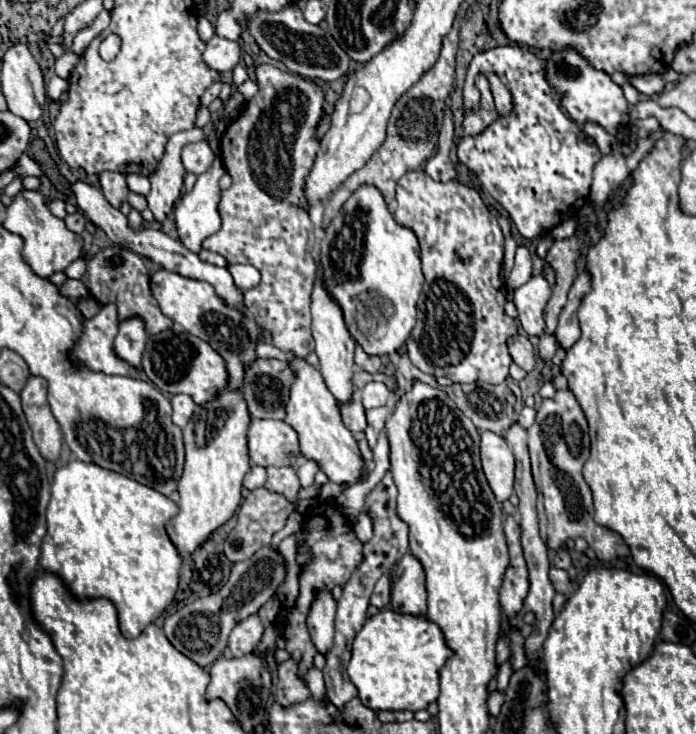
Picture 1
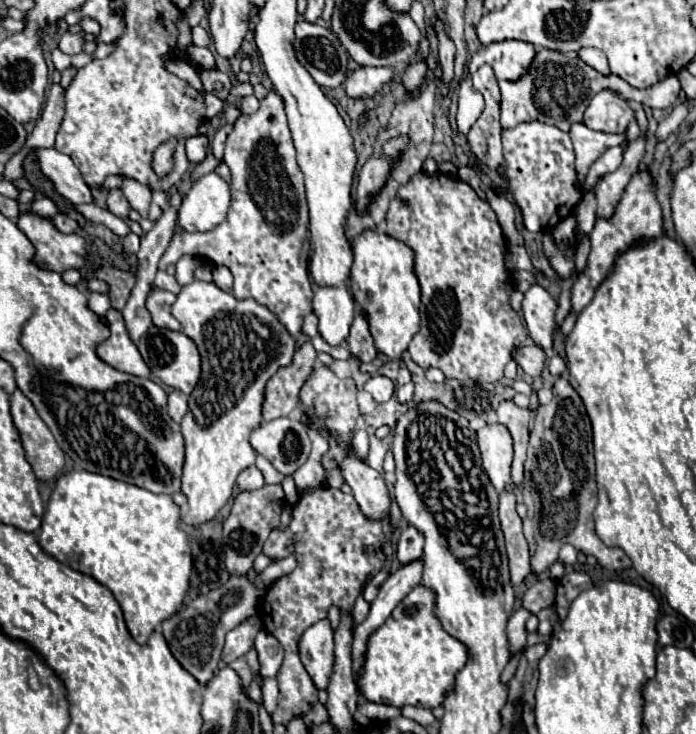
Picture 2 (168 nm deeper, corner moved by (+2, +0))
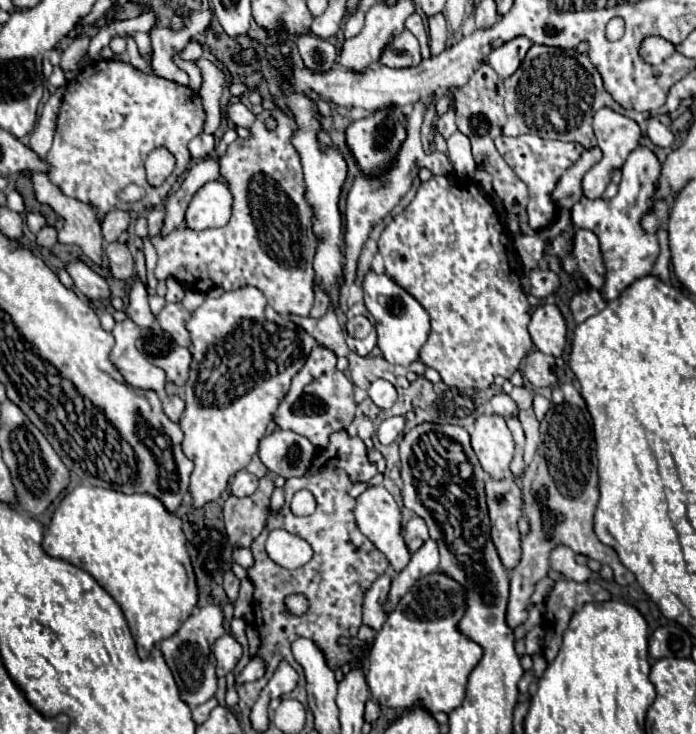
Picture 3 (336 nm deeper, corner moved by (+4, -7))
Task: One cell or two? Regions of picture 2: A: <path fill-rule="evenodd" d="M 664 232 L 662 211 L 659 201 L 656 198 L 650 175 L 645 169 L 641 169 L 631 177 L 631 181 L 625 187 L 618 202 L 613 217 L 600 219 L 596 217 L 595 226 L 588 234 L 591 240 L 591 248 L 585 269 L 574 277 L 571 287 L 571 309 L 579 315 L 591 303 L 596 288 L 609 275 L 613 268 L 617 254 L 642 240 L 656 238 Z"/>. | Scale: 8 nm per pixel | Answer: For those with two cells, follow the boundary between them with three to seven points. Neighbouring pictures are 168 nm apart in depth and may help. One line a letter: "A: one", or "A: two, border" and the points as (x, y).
A: one

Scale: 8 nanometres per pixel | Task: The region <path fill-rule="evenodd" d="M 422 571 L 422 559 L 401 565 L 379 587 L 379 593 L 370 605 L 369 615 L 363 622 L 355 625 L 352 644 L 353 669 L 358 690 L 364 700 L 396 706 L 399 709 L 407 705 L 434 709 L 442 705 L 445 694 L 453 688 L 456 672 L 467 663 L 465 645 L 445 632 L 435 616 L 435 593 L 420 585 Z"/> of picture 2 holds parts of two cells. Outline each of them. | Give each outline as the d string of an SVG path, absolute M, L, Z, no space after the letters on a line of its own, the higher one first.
M422 559L411 564L401 565L394 574L390 574L379 587L379 593L371 603L369 615L363 622L356 624L352 644L354 675L358 677L362 668L369 636L385 623L393 609L422 582Z
M415 586L397 604L385 623L369 636L363 666L356 677L362 699L376 704L396 706L399 709L407 705L426 709L442 705L445 694L453 688L456 672L467 663L468 654L462 642L445 632L435 616L434 607L435 593L426 586Z

